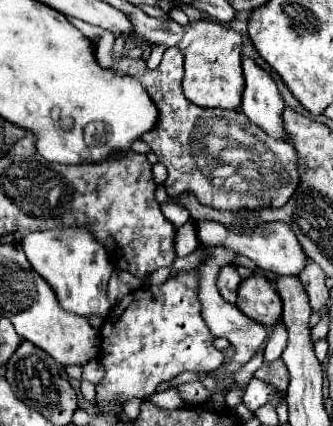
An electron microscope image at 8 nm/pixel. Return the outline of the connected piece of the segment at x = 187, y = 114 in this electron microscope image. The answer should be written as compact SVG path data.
M69 18L89 40L95 42L95 54L97 54L97 62L103 68L117 68L119 72L131 74L135 76L143 88L149 92L149 96L153 98L153 102L159 108L159 126L151 132L145 134L141 140L147 142L151 146L151 150L155 152L155 156L159 158L159 164L163 164L169 172L167 180L165 180L165 190L169 194L169 198L177 198L183 192L193 192L197 196L197 200L203 206L211 206L215 210L245 210L245 208L281 208L289 202L289 198L293 196L293 192L297 190L299 182L301 182L301 172L299 172L299 156L297 150L293 148L291 142L277 142L275 138L267 138L267 134L263 134L263 130L259 130L259 126L255 126L243 112L237 110L213 110L213 108L199 108L195 104L191 104L181 88L181 80L183 80L183 54L177 48L167 48L163 54L161 64L155 70L149 70L143 58L131 58L131 56L123 56L123 58L115 58L113 54L113 44L115 44L115 36L111 36L109 30L103 30L99 26L87 24L83 20L75 20Z

